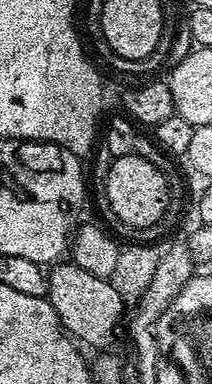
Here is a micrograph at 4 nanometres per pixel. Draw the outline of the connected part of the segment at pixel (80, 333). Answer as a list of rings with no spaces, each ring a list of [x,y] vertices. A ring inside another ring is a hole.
[[[60,261],[47,271],[47,294],[59,318],[59,326],[80,344],[103,347],[115,335],[119,318],[123,315],[125,300],[110,278],[102,279],[93,273],[85,273],[74,261]]]

